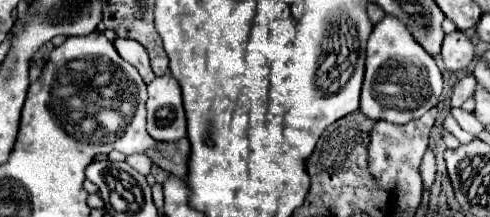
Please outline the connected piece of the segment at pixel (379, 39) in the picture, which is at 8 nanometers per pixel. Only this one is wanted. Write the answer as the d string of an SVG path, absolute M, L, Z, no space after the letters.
M385 16L371 32L367 42L367 58L365 58L365 80L363 80L363 92L361 92L361 112L367 114L373 120L385 120L393 124L407 124L411 120L421 118L427 110L437 106L443 92L443 78L441 72L431 56L415 40L411 40L411 32L399 24L393 16Z

